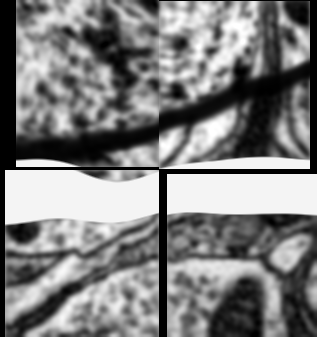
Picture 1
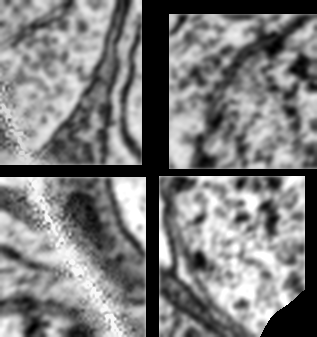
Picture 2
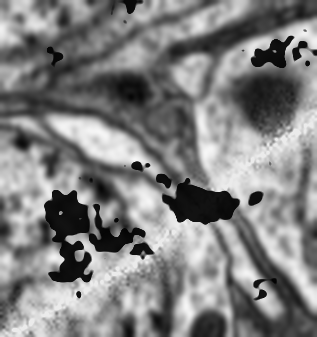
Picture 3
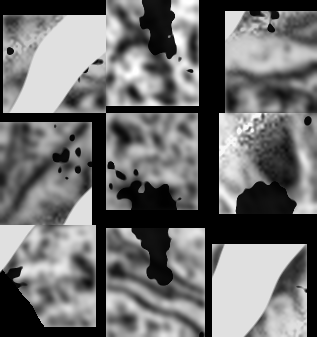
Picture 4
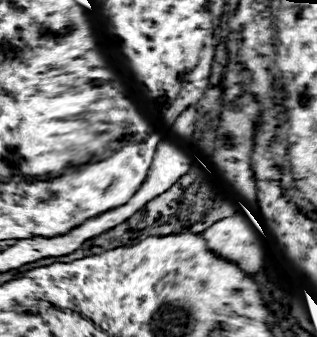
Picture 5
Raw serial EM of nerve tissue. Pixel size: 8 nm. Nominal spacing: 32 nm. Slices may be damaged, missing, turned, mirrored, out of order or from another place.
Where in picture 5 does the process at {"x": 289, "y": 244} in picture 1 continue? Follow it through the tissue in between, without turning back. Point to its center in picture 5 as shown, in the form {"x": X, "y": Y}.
{"x": 235, "y": 234}

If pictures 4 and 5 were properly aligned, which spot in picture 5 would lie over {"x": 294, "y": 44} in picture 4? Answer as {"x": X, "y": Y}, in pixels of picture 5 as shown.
{"x": 179, "y": 169}

